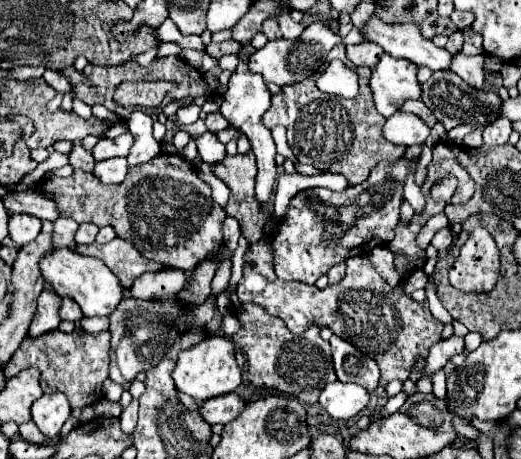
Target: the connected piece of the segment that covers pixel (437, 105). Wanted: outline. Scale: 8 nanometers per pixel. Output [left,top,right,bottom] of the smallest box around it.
[422,70,502,146]

